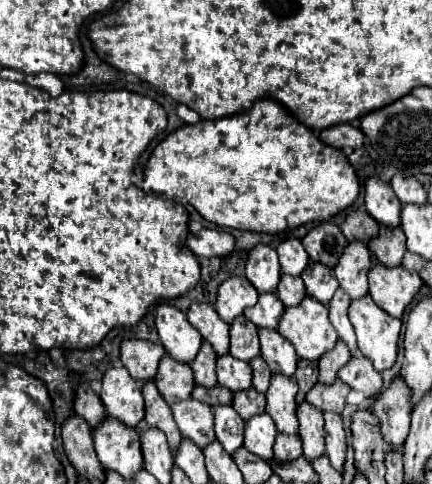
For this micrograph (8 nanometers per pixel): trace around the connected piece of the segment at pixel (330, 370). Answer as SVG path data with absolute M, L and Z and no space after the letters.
M338 340L338 346L334 346L334 350L328 350L326 354L322 354L322 358L318 360L320 364L320 378L324 384L326 382L334 382L336 372L350 360L350 350L346 350L346 344L342 340Z

